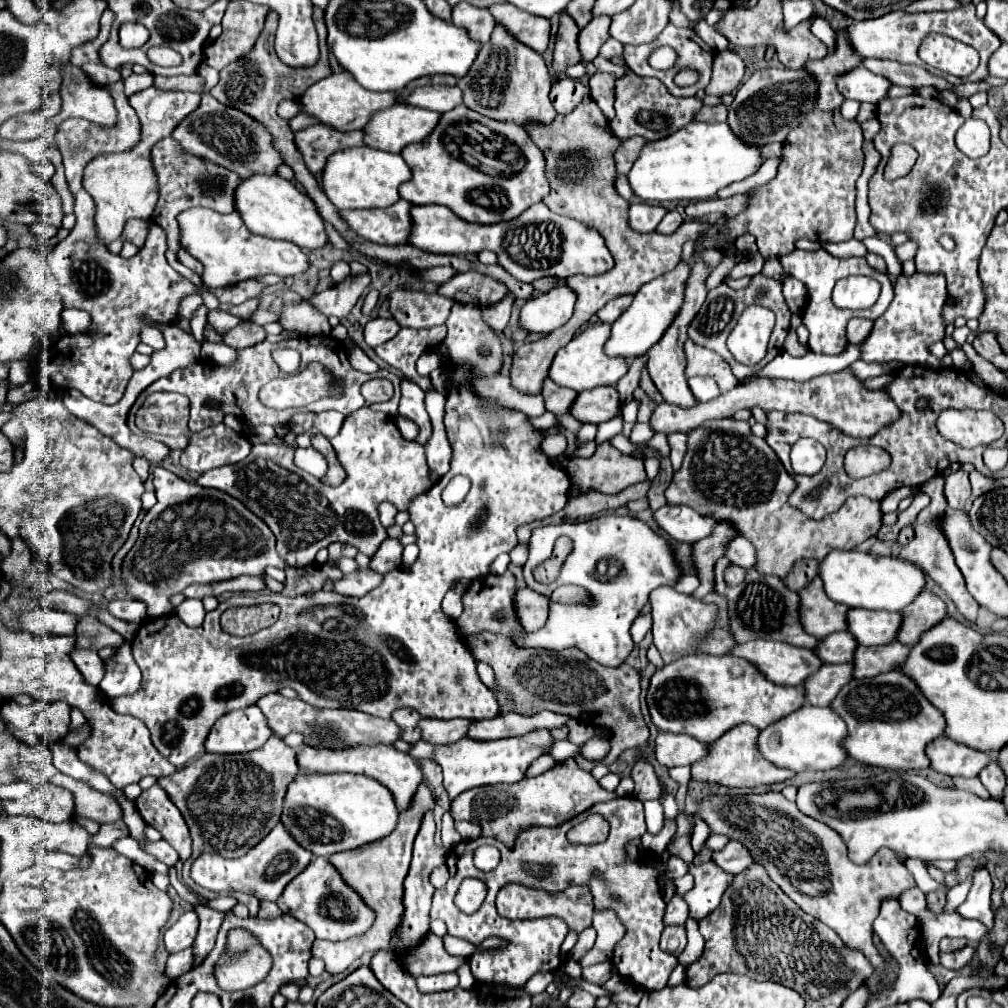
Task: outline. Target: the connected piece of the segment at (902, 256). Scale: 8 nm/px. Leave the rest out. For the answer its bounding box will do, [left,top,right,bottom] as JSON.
[896,241,916,263]

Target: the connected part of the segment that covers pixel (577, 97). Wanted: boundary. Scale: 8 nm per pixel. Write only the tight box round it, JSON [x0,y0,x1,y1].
[550,77,588,115]

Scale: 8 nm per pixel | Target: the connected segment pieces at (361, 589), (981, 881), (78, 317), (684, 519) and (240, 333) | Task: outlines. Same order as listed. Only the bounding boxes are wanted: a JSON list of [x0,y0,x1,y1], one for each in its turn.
[[334,569,384,597],[956,867,994,933],[60,309,90,335],[654,505,716,543],[222,321,266,349]]

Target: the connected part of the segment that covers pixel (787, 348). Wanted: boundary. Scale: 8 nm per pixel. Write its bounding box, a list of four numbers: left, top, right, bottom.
[783,333,808,357]

